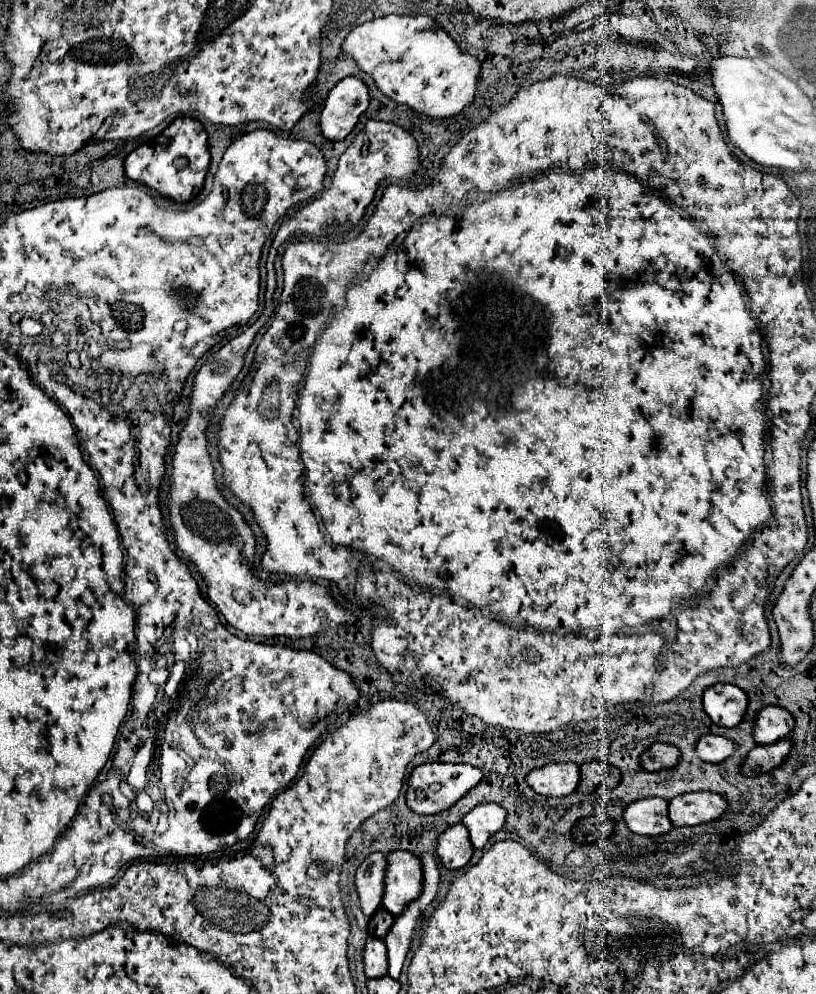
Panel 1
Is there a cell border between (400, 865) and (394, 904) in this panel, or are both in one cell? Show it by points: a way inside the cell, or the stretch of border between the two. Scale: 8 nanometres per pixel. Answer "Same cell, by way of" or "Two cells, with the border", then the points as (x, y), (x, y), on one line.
Same cell, by way of (399, 889), (392, 895)

